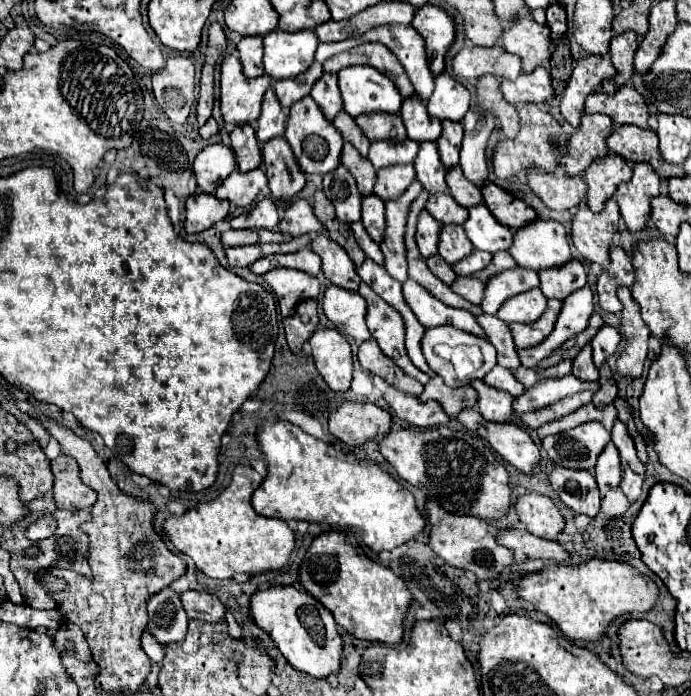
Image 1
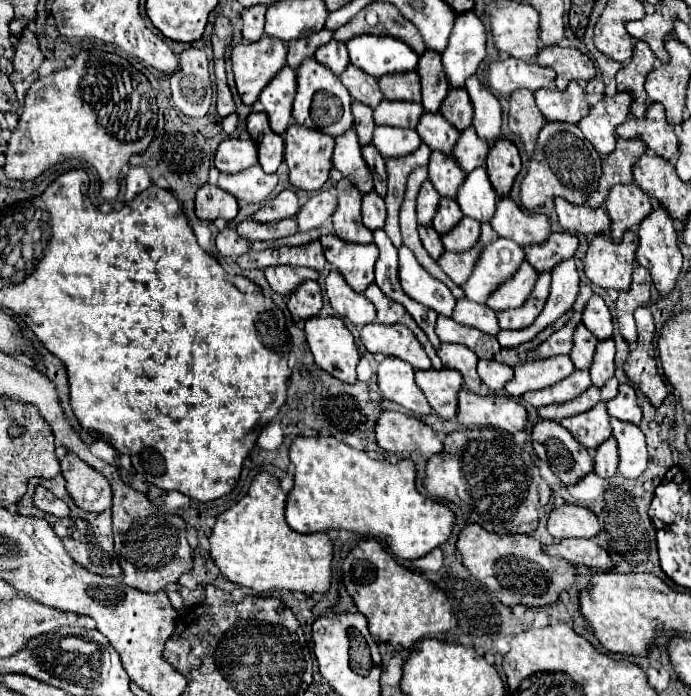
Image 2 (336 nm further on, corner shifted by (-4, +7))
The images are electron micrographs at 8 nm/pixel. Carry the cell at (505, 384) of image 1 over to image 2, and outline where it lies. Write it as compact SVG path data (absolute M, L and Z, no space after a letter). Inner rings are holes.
M479 360L477 374L491 392L501 392L505 388L505 382L513 378L513 368L495 360Z

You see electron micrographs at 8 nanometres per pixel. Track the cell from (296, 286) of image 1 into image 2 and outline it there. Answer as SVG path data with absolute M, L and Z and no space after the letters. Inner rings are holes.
M271 266L271 268L265 268L265 278L277 294L289 296L293 290L297 290L303 284L303 280L317 280L319 272L311 268Z

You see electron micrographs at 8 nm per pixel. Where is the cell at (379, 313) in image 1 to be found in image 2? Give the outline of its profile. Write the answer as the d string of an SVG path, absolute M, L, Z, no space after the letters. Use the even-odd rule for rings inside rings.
M375 282L365 290L365 296L375 304L375 310L377 310L377 322L381 322L381 324L385 324L385 326L389 326L389 324L403 324L403 326L407 326L407 328L417 336L417 340L421 342L421 346L425 348L427 356L429 356L431 362L433 362L433 368L435 368L435 370L443 368L443 366L441 366L441 360L439 360L435 348L431 346L431 342L427 340L425 332L413 322L411 314L409 314L401 304L393 302L391 298L387 298L387 296L379 290L379 286L377 286Z

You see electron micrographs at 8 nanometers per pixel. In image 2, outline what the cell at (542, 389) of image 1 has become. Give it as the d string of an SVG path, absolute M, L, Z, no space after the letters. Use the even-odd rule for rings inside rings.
M555 356L547 360L521 362L513 370L515 370L515 376L511 382L507 382L505 392L513 398L521 398L525 392L543 390L561 382L563 378L575 372L575 366L569 356Z

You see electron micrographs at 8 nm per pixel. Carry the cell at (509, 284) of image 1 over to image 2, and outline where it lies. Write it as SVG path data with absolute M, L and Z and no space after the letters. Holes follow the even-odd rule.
M505 238L495 240L491 246L487 246L487 250L483 250L469 282L463 284L465 296L473 302L485 304L497 286L513 278L523 260L525 250L521 246Z

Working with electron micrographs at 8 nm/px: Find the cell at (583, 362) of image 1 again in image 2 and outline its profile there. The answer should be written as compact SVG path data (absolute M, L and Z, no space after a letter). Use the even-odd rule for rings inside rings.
M579 324L575 334L573 334L573 350L569 354L573 364L575 364L575 368L589 370L589 366L593 362L595 346L597 346L597 338L583 324Z

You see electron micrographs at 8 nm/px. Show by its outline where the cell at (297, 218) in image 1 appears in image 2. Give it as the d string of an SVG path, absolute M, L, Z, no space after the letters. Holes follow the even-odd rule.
M321 190L319 194L311 196L297 214L299 230L319 228L335 212L335 208L337 208L337 198L329 190Z

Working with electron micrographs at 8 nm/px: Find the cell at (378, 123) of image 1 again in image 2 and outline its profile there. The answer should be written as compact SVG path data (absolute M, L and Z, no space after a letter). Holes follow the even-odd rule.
M417 72L409 74L389 74L379 80L379 90L385 100L401 102L421 102L421 84Z

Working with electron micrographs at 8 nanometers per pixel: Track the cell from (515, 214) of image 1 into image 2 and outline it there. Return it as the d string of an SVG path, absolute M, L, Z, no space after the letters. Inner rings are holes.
M497 140L487 154L487 174L495 192L505 198L511 190L515 176L521 170L521 158L517 148L507 140Z

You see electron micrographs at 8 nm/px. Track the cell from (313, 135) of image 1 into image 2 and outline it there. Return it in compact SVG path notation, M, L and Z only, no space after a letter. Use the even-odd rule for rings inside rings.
M307 58L299 70L297 70L297 96L293 102L293 120L301 126L307 126L311 130L319 130L323 134L329 134L337 138L339 134L345 134L353 126L351 116L351 96L345 90L345 86L339 82L339 76L335 76L331 70L315 62L313 58Z

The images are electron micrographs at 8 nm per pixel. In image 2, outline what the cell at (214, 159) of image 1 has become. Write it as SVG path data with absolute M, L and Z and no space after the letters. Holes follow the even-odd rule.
M223 140L215 154L215 168L223 174L235 174L257 164L257 146L253 140Z

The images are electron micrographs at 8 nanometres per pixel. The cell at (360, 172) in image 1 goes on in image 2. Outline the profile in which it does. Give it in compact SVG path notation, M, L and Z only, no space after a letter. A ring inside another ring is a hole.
M353 102L353 128L359 136L359 144L361 146L367 146L371 144L371 136L373 136L373 130L375 130L375 124L373 124L373 110L369 106L363 106L361 102Z

